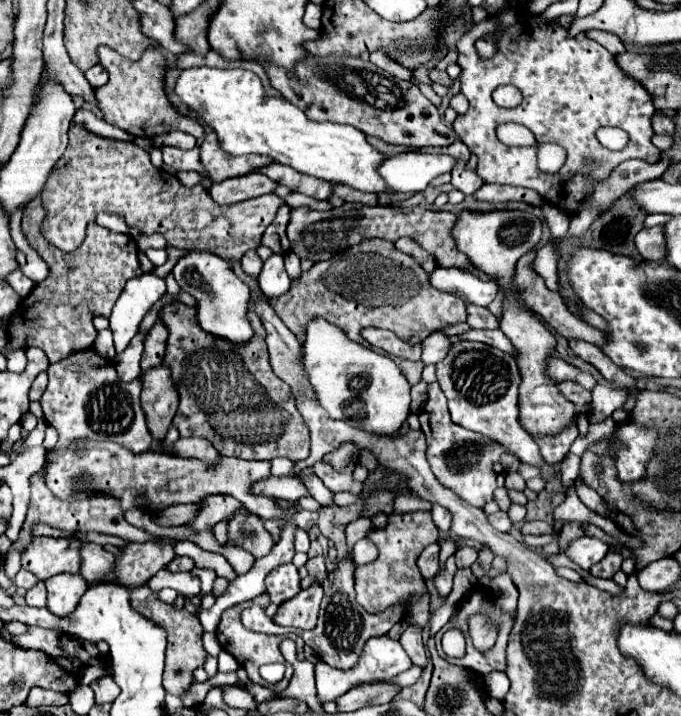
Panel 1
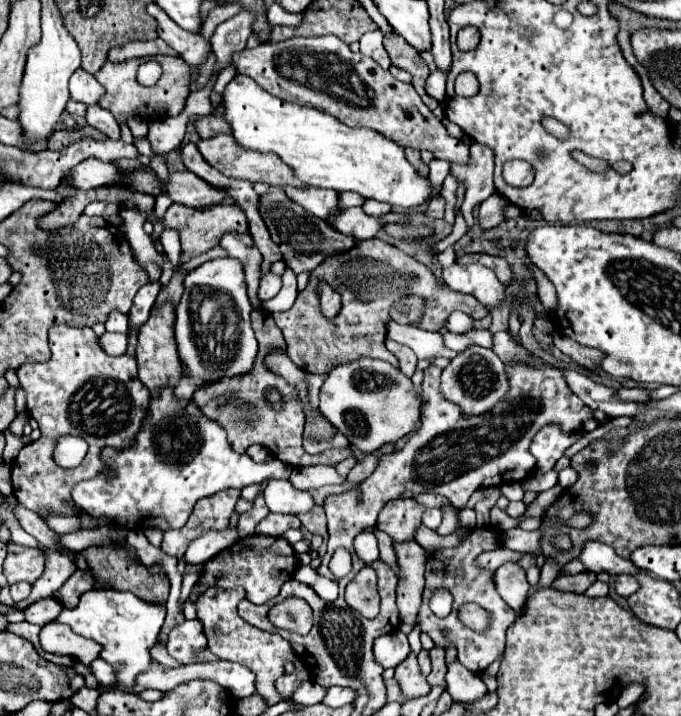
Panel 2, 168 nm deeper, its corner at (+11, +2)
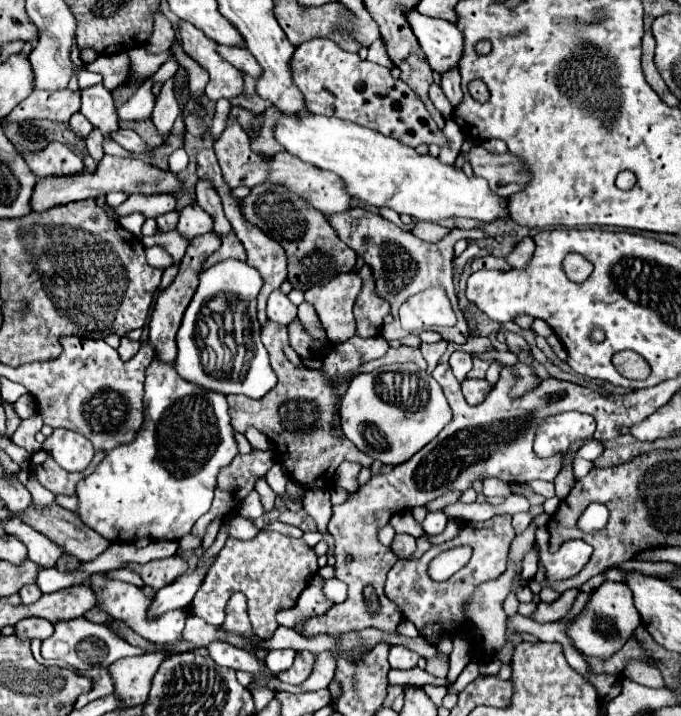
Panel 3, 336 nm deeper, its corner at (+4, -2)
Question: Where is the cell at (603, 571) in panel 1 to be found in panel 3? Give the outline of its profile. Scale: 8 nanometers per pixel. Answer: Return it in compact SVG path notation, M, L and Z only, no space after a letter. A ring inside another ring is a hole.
M570 589L570 591L564 591L560 595L560 599L556 599L554 603L538 603L536 611L530 615L530 619L534 619L536 623L558 621L560 617L564 617L568 613L568 609L572 607L576 595L578 595L578 589Z

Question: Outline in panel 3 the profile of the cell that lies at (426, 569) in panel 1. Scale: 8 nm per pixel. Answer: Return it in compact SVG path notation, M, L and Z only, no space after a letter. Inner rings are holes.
M396 535L390 549L396 553L396 557L406 559L416 551L416 539L412 535Z

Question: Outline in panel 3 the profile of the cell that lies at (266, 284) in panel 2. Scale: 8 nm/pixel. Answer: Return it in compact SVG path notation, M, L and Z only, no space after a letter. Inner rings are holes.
M276 289L268 297L268 319L280 325L290 325L292 321L296 321L296 305L292 305L280 289Z

